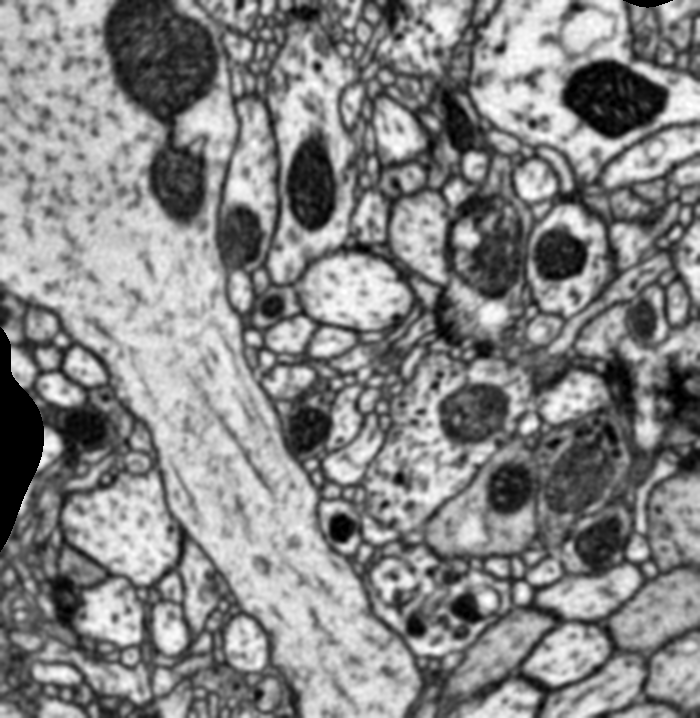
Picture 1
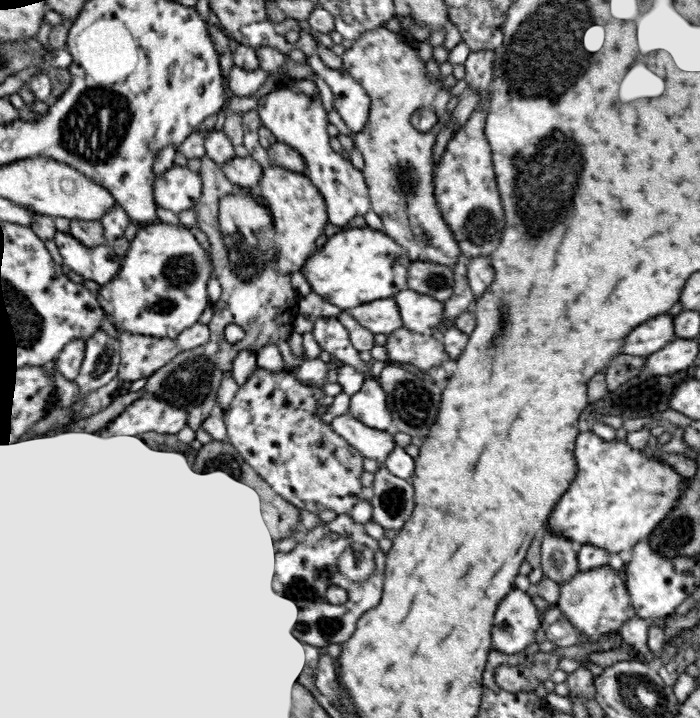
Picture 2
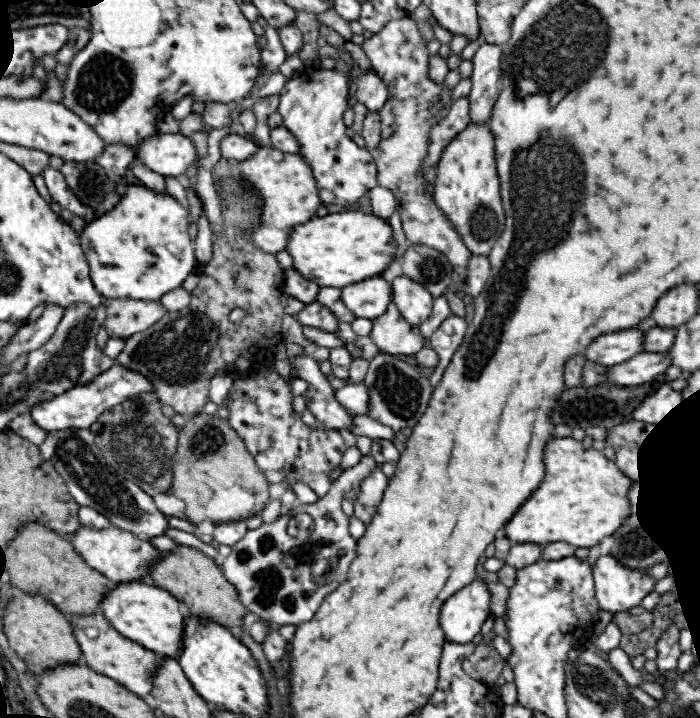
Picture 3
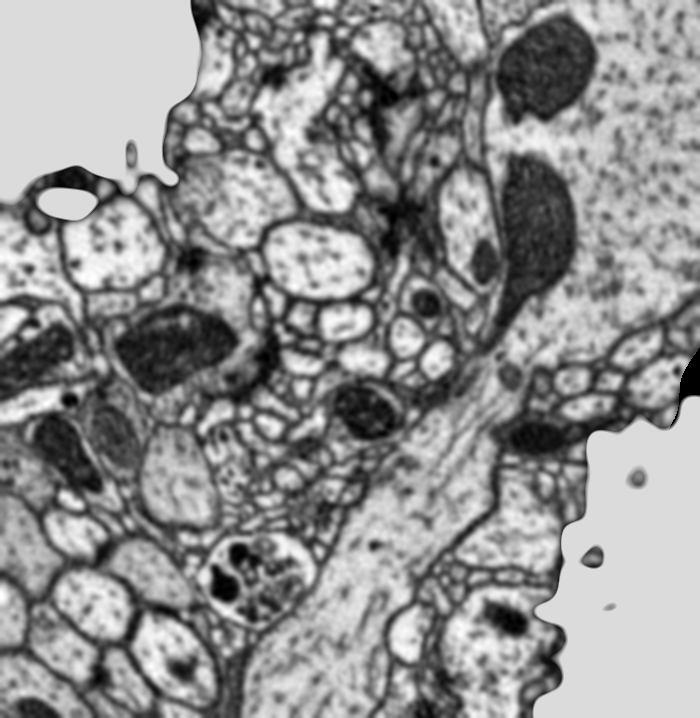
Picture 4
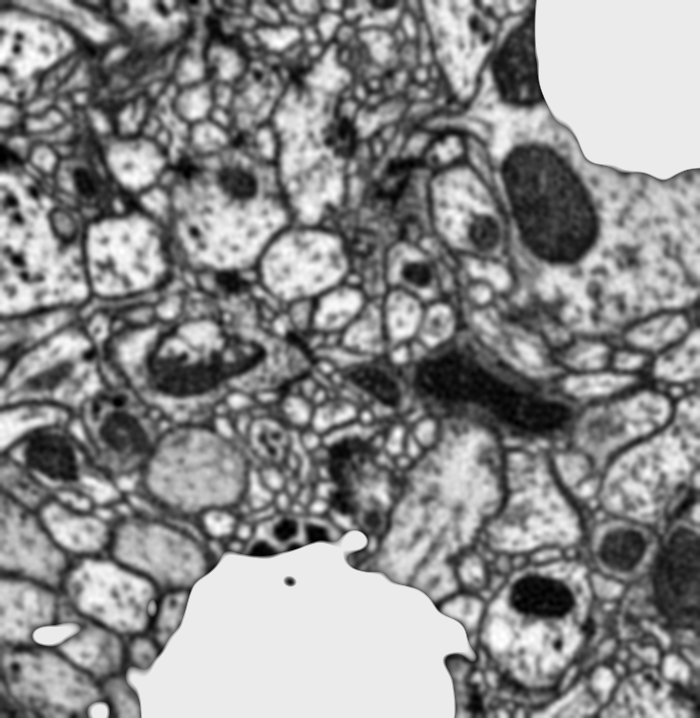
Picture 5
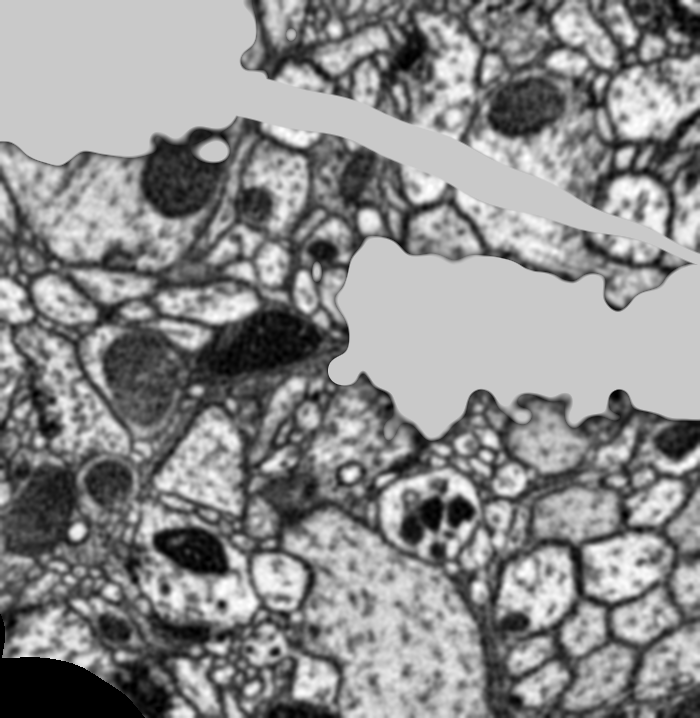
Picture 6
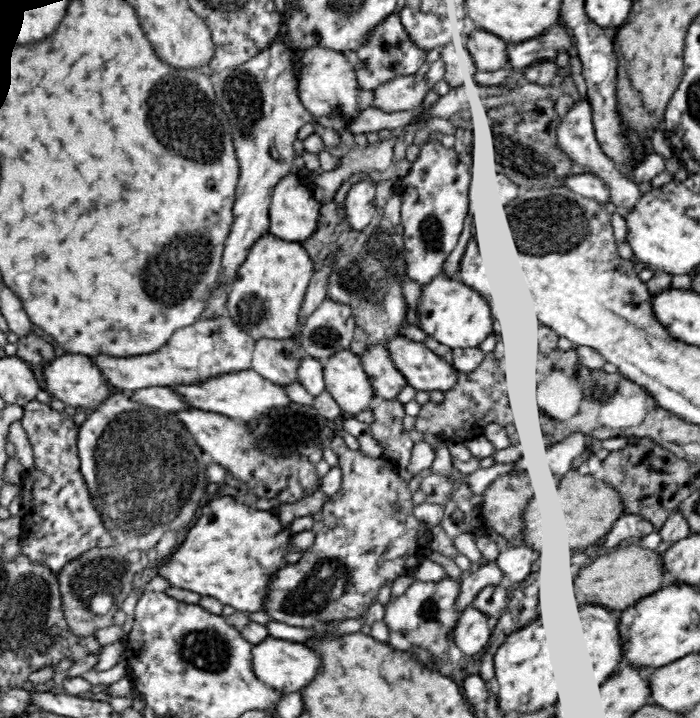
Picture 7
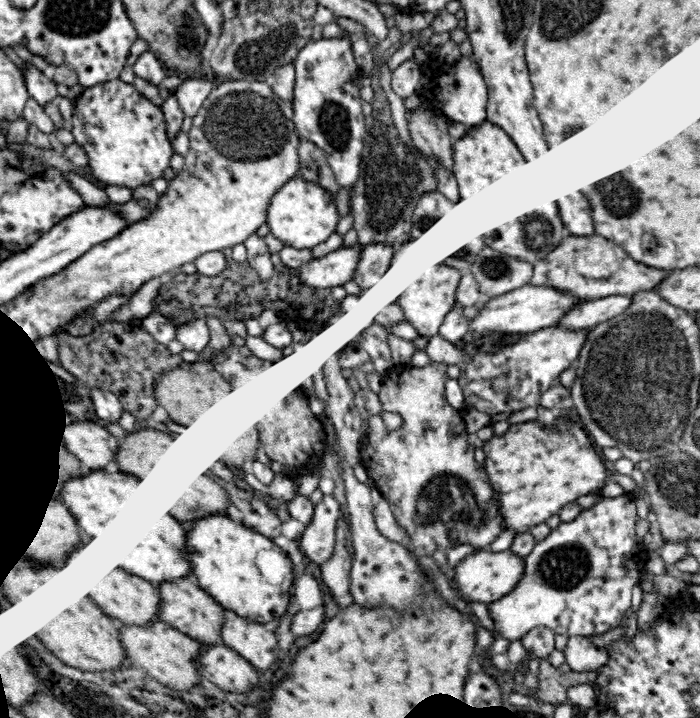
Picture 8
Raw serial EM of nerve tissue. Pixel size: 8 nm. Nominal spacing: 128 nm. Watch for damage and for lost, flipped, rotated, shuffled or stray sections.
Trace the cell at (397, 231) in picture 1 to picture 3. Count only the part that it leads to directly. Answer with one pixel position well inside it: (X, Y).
(289, 196)

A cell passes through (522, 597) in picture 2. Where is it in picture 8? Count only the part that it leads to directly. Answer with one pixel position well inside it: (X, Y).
(487, 577)

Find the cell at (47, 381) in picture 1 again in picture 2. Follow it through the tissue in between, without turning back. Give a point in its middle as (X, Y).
(679, 354)

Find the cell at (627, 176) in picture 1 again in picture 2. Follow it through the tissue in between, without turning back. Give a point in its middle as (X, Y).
(49, 188)

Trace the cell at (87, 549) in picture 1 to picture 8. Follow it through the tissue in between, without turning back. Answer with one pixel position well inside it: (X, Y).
(534, 473)

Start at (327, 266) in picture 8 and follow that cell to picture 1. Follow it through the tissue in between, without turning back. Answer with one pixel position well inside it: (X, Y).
(329, 341)

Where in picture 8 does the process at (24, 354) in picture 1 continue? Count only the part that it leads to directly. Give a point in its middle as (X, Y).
(695, 288)

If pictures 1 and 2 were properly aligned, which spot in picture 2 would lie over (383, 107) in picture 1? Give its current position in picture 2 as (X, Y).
(310, 94)

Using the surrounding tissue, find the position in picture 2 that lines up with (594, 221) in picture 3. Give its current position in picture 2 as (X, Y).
(602, 220)

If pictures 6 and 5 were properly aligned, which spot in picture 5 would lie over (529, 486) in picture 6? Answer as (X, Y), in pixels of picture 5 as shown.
(196, 519)

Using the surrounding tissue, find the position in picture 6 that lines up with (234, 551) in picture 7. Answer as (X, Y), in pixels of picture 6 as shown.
(227, 467)

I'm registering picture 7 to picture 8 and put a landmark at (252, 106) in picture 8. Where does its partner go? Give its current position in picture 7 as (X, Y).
(543, 209)

